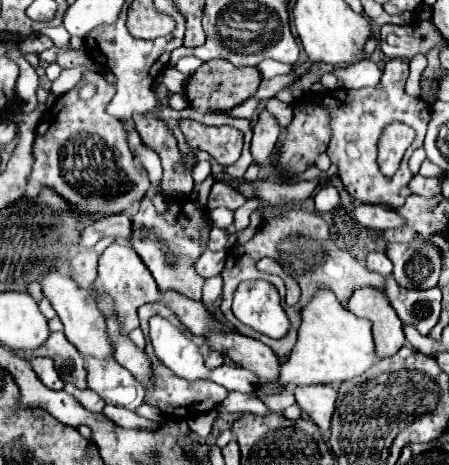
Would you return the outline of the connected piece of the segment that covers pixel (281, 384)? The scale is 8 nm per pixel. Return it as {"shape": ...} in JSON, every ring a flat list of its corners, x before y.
{"shape":[[318,288,312,300,300,310,300,328,298,340,280,366,280,376,276,382,260,382,260,390,270,396,282,392,286,386,312,386,312,384,340,384,350,380,362,372,366,372,376,362,374,340,372,340,372,324,370,320,358,318,348,312,338,298,326,290]]}

